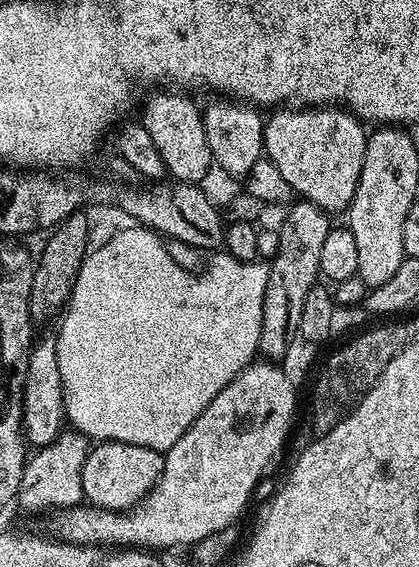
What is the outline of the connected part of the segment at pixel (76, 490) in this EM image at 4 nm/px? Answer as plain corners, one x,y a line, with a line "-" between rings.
75,431
61,432
48,445
41,445
36,453
27,458
22,471
22,483
18,494
18,505
28,513
48,513
71,509
84,501
82,491
82,467
88,458
89,438

